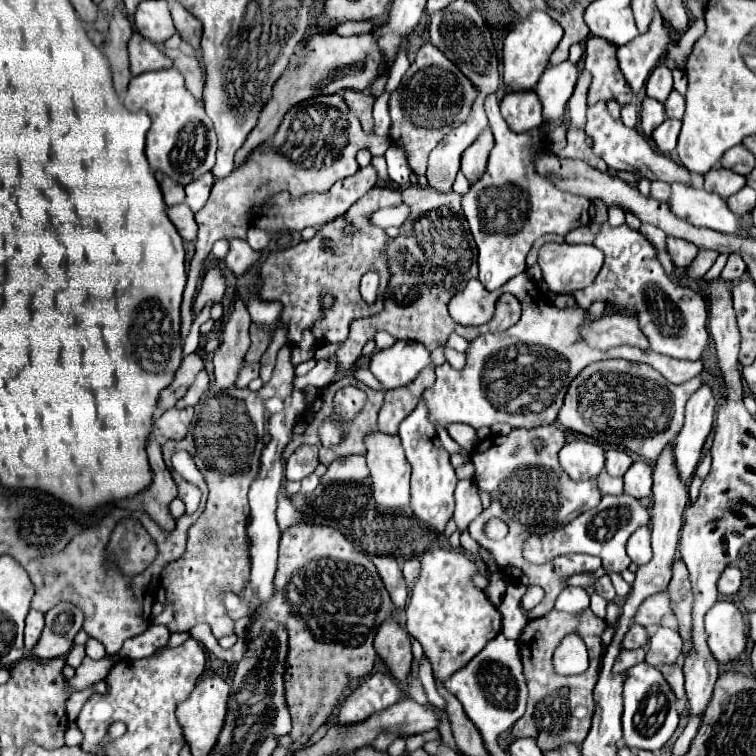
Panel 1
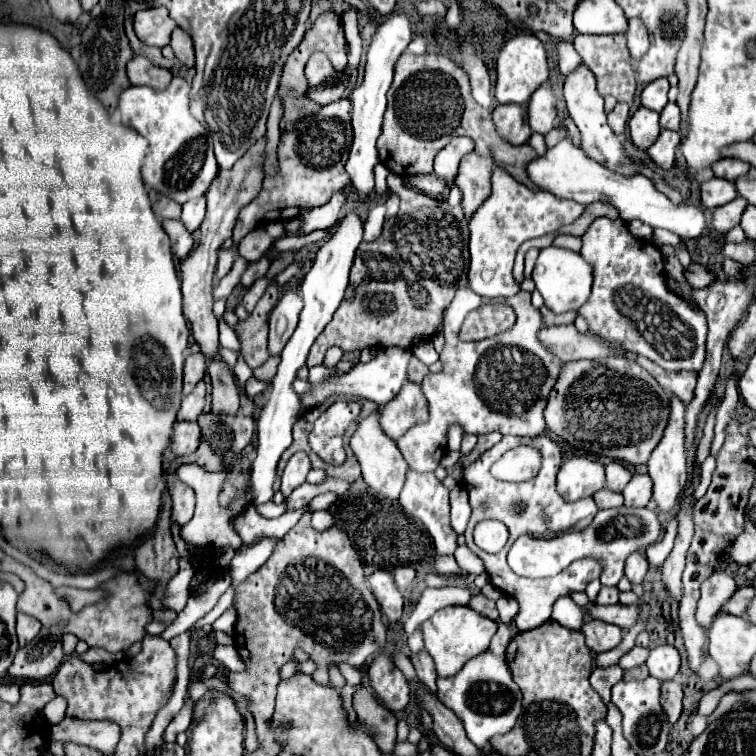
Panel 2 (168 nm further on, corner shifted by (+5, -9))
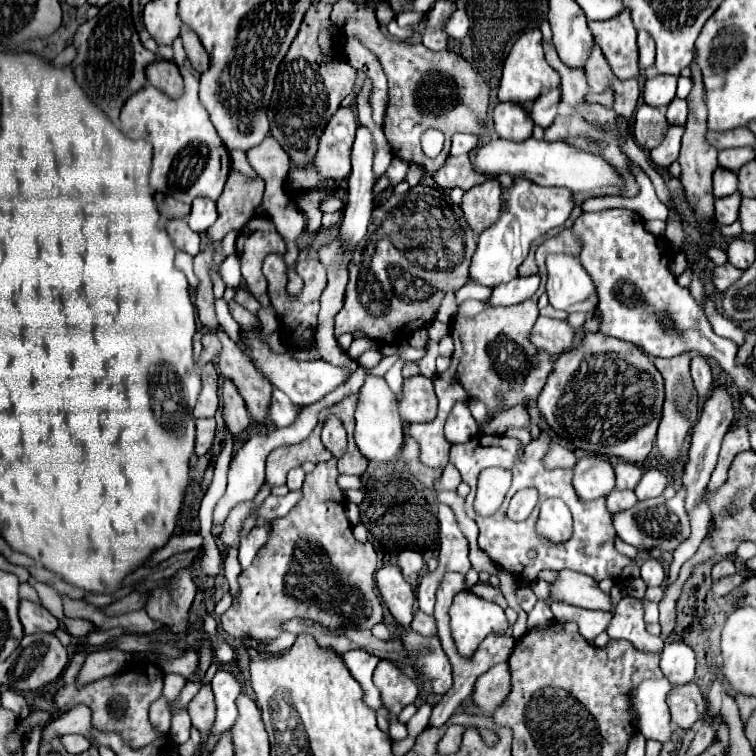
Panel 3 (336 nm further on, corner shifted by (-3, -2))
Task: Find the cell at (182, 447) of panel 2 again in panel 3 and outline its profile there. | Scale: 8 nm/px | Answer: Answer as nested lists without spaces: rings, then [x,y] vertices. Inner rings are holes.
[[[196,419],[196,455],[202,457],[210,451],[214,441],[216,421],[214,419]]]

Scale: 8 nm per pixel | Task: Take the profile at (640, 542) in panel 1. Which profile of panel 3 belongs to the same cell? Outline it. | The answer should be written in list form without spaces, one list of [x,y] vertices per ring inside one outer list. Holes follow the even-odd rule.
[[[646,559],[642,563],[642,573],[640,577],[644,579],[646,587],[658,587],[658,585],[664,585],[664,579],[666,579],[666,573],[664,573],[664,567],[658,559]]]

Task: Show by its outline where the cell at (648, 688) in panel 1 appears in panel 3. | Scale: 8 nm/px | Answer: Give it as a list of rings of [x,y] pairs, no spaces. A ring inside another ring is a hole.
[[[668,679],[644,681],[636,691],[632,691],[632,705],[636,709],[636,723],[646,739],[656,739],[664,743],[672,735],[670,711],[666,705],[666,695],[672,689]]]

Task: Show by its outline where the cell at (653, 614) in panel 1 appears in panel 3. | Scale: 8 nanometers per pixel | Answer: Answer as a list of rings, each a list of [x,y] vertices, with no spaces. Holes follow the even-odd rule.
[[[558,571],[556,581],[550,583],[550,597],[576,607],[610,611],[610,595],[602,593],[592,577],[576,571]]]

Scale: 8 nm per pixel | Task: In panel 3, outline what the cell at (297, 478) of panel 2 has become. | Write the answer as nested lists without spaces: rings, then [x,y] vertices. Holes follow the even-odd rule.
[[[294,467],[288,471],[288,489],[290,491],[300,491],[302,489],[302,483],[304,483],[304,471],[302,467]]]

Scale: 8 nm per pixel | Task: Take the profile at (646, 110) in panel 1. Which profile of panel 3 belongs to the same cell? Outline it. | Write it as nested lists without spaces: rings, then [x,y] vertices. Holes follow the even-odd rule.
[[[642,105],[636,111],[632,131],[634,131],[636,143],[640,143],[640,147],[644,151],[650,151],[652,147],[660,145],[660,141],[664,139],[666,129],[668,129],[668,121],[666,121],[666,117],[660,109]]]

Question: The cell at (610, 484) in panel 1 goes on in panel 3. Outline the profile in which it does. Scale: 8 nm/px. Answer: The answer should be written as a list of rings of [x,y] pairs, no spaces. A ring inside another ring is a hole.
[[[614,489],[614,493],[610,493],[610,495],[608,495],[606,503],[608,503],[608,511],[610,511],[612,515],[616,515],[616,513],[620,513],[620,511],[632,509],[632,507],[638,503],[638,499],[636,499],[634,491],[620,493],[618,489]]]

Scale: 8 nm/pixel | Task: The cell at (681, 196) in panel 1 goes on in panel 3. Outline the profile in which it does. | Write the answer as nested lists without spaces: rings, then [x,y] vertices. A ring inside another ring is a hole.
[[[534,137],[512,143],[504,139],[492,139],[486,143],[480,143],[474,149],[472,155],[472,167],[484,175],[512,175],[512,177],[524,177],[532,183],[538,185],[548,185],[548,187],[568,187],[570,191],[594,191],[604,185],[622,185],[616,169],[608,165],[602,157],[596,157],[592,153],[584,153],[580,149],[574,149],[572,145],[564,141],[548,143],[548,141],[538,141]]]

